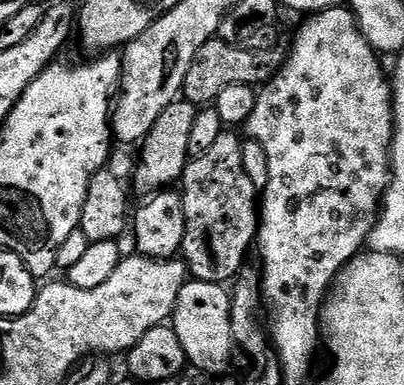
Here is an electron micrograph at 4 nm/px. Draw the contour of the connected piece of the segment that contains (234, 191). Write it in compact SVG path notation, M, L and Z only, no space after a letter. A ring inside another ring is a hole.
M223 132L220 136L216 136L216 144L212 144L210 150L187 161L186 170L180 179L180 186L183 186L180 193L186 221L184 244L180 254L186 263L187 271L200 282L226 284L237 279L247 265L246 253L252 250L258 237L260 210L256 205L256 191L248 172L245 171L242 155L243 139L238 139L234 134L237 133Z

